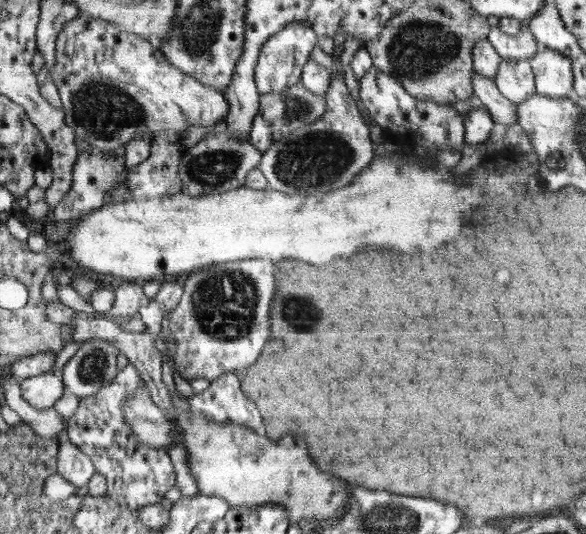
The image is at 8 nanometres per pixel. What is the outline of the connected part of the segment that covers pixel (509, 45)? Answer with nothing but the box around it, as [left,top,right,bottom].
[489,21,546,60]

